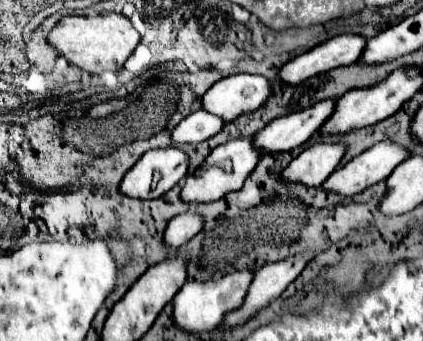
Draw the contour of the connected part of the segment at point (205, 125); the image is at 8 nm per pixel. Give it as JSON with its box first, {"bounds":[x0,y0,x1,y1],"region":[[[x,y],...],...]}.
{"bounds":[172,109,224,145],"region":[[[198,109],[196,113],[184,117],[178,127],[172,133],[174,145],[182,145],[182,143],[202,143],[210,137],[214,137],[216,133],[220,133],[224,127],[224,121],[216,115],[212,115],[210,111]]]}

